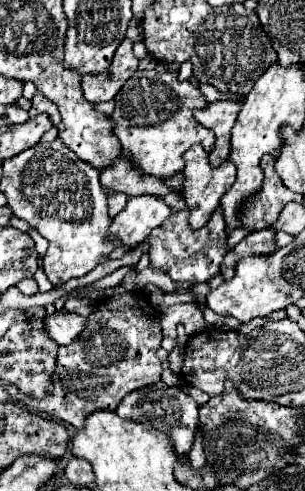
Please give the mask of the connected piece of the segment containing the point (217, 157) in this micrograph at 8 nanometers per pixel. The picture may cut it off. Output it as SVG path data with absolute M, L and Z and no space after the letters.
M218 100L218 102L210 102L206 108L194 110L194 118L216 134L214 150L208 156L212 166L220 166L222 160L228 158L230 130L236 122L238 112L240 112L240 102L236 102L236 100L224 100L224 102Z

